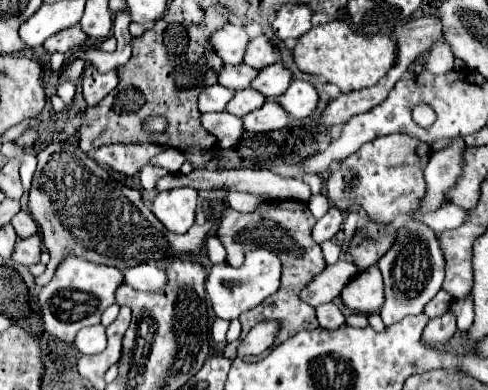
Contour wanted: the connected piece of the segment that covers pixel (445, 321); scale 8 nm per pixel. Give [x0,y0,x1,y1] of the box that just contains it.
[423,310,455,344]

